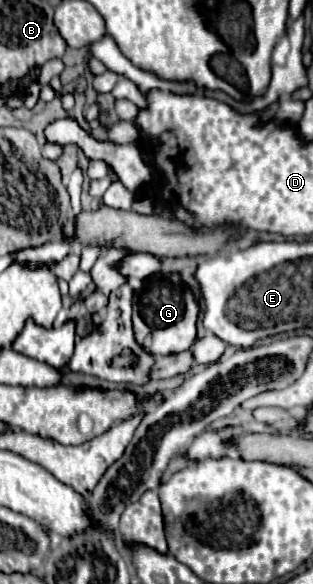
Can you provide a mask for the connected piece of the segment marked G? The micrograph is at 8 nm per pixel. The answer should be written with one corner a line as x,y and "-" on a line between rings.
154,274
146,286
134,294
134,334
136,342
152,356
184,352
196,340
196,318
198,304
190,288
184,286
178,274

